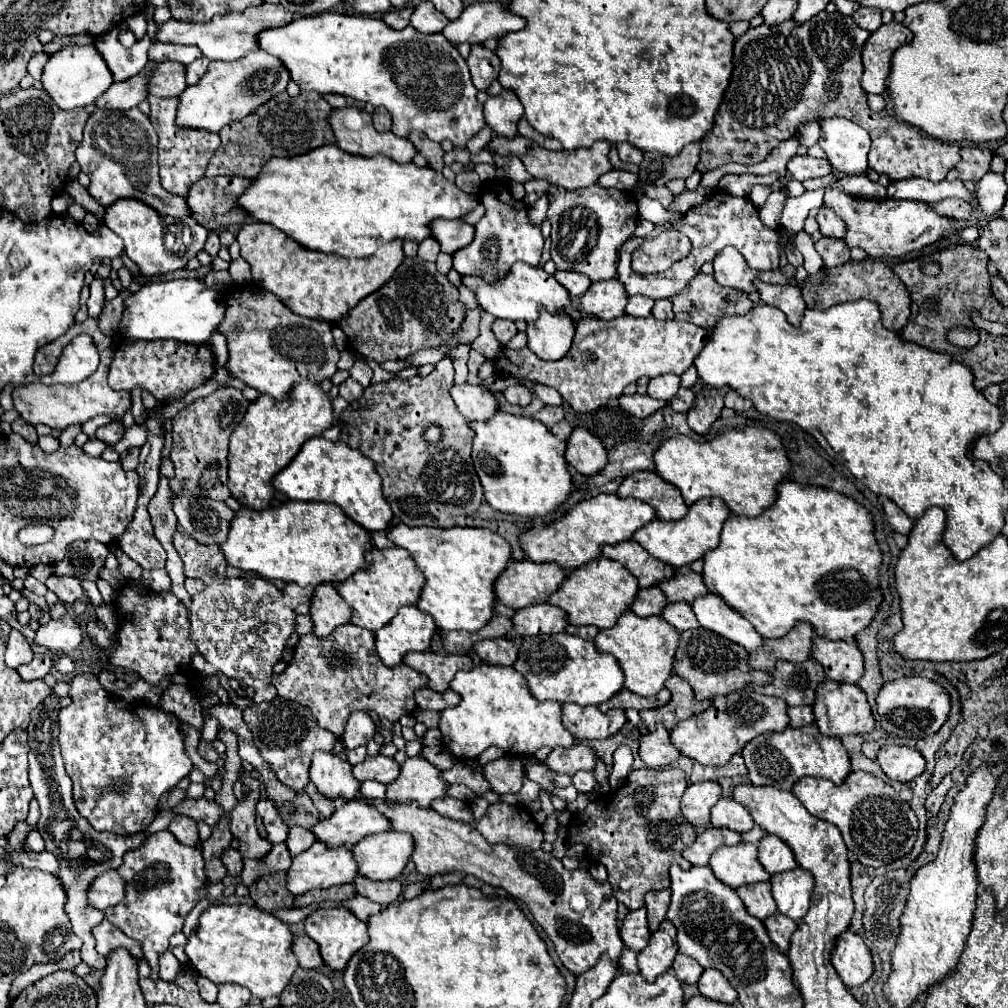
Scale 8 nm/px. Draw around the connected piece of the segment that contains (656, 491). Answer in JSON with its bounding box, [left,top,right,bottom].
[617,470,689,520]

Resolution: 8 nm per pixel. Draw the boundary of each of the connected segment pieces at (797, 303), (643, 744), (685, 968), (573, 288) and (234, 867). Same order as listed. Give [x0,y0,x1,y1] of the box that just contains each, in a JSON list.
[[755,280,807,326],[639,726,681,770],[673,954,703,984],[555,272,591,296],[223,848,241,876]]

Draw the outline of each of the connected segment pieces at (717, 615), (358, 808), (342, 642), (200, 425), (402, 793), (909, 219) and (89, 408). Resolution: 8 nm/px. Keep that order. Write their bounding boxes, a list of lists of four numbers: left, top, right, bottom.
[[691,594,765,652],[313,800,391,848],[273,622,427,738],[169,386,251,502],[387,756,449,808],[825,190,961,258],[13,318,131,430]]

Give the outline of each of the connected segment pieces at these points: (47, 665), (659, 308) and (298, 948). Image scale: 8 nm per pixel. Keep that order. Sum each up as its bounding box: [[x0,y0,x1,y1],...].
[[17,654,53,680],[653,298,673,320],[293,936,323,968]]

